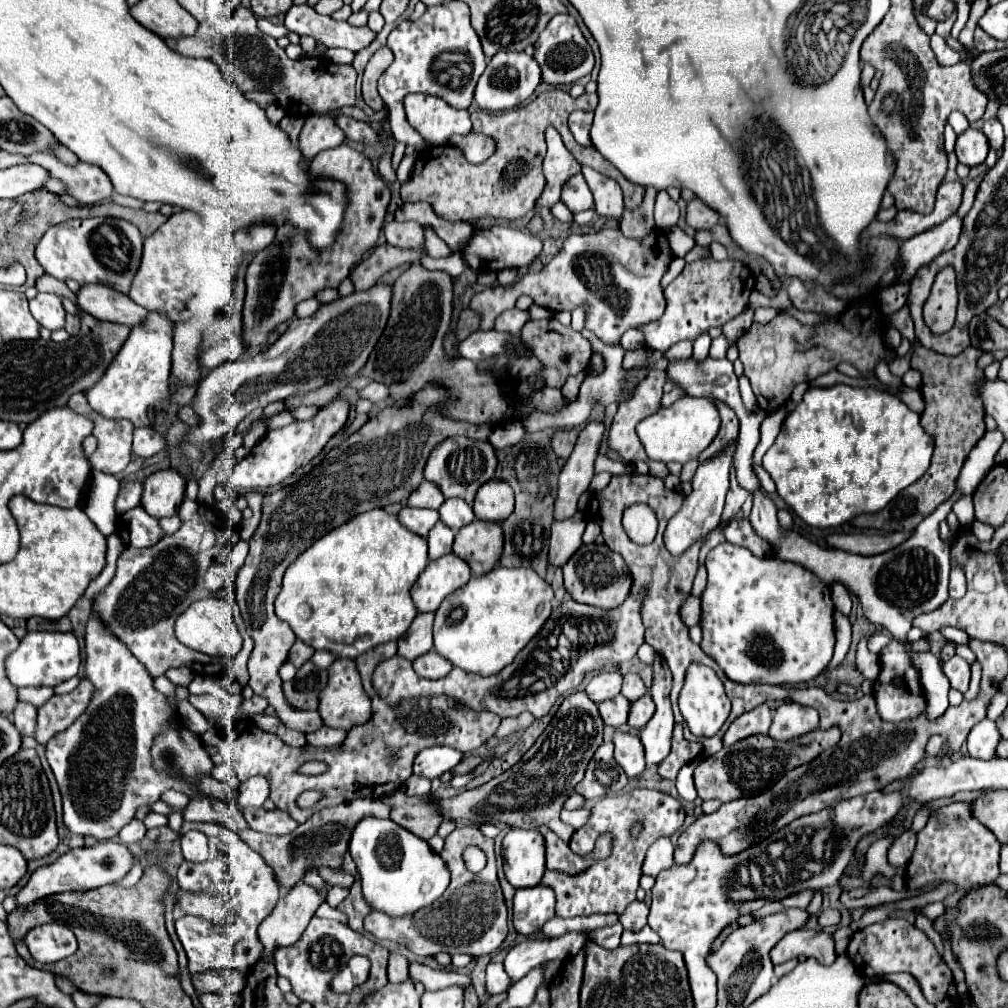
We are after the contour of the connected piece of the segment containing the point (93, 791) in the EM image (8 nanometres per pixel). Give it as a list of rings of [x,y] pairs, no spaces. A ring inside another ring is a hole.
[[[90,613],[86,623],[86,677],[94,683],[96,691],[88,709],[64,731],[56,733],[46,743],[46,759],[52,767],[52,773],[58,781],[62,801],[64,801],[64,825],[78,835],[92,835],[96,839],[112,839],[118,831],[134,819],[134,813],[140,805],[152,805],[160,799],[162,791],[176,789],[194,797],[194,789],[188,783],[158,773],[150,765],[150,745],[160,727],[168,721],[170,713],[166,707],[166,697],[152,687],[152,677],[146,673],[146,667],[110,633],[110,627],[104,627],[104,621],[98,613]]]

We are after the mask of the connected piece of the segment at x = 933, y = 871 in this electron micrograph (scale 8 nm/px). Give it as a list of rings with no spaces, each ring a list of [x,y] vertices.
[[[954,801],[944,805],[936,809],[926,827],[916,833],[916,847],[906,865],[906,885],[910,891],[922,891],[940,881],[956,881],[962,889],[976,883],[992,883],[1000,875],[1000,847],[1002,843],[994,833],[972,815],[972,803]]]

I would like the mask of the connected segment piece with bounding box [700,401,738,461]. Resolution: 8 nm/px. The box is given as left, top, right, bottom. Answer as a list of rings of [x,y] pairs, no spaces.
[[[714,401],[718,411],[720,411],[720,419],[722,419],[722,425],[720,425],[720,431],[718,431],[718,437],[714,437],[714,441],[710,443],[710,449],[706,449],[700,457],[700,461],[704,459],[710,459],[714,453],[718,453],[728,441],[732,441],[736,435],[738,435],[738,417],[736,413],[728,407],[728,405],[722,405],[722,401]]]

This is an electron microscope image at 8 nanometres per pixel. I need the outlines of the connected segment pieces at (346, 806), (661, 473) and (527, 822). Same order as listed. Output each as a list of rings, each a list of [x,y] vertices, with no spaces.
[[[358,799],[358,801],[324,807],[316,811],[306,823],[298,825],[298,829],[290,835],[266,835],[252,829],[246,829],[246,833],[238,833],[238,835],[256,853],[262,855],[262,859],[274,869],[274,873],[278,873],[278,883],[284,889],[292,889],[302,879],[302,873],[306,873],[306,869],[320,869],[320,867],[340,869],[354,825],[366,815],[388,817],[388,813],[390,813],[390,807],[378,799]]]
[[[652,365],[650,371],[648,371],[648,375],[634,387],[630,399],[624,401],[624,403],[620,403],[618,413],[616,413],[616,417],[614,417],[612,425],[610,425],[610,433],[608,433],[608,447],[612,451],[618,451],[620,457],[622,457],[622,461],[626,465],[634,465],[636,461],[646,461],[646,465],[650,467],[650,475],[660,477],[660,479],[666,479],[668,467],[666,467],[666,463],[658,463],[658,461],[648,459],[648,455],[646,455],[646,451],[644,451],[644,447],[642,447],[642,443],[640,443],[640,439],[636,435],[636,423],[642,421],[644,417],[656,413],[662,407],[660,399],[662,399],[662,387],[664,387],[664,383],[666,383],[666,367]]]
[[[584,691],[564,697],[546,731],[516,765],[472,791],[462,791],[452,799],[440,799],[444,817],[450,817],[454,821],[464,819],[474,825],[504,821],[506,825],[520,829],[536,829],[540,825],[546,825],[560,839],[570,841],[574,827],[562,823],[558,815],[566,797],[574,791],[576,783],[582,781],[586,765],[592,759],[594,751],[602,745],[602,731],[604,721],[600,717],[600,711]]]

